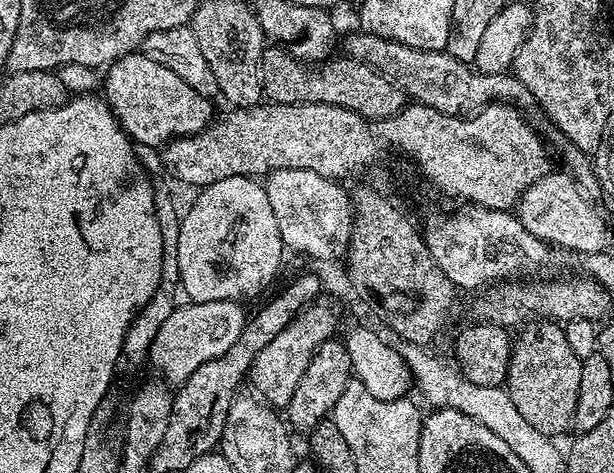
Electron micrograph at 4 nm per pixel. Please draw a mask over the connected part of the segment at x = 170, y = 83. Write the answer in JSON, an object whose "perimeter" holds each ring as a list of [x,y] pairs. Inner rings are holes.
{"perimeter":[[[141,51],[127,53],[112,61],[105,73],[107,82],[102,90],[105,100],[132,142],[163,147],[176,137],[202,133],[213,120],[210,96],[199,93],[185,83],[177,71],[169,71],[169,67],[146,57]]]}

